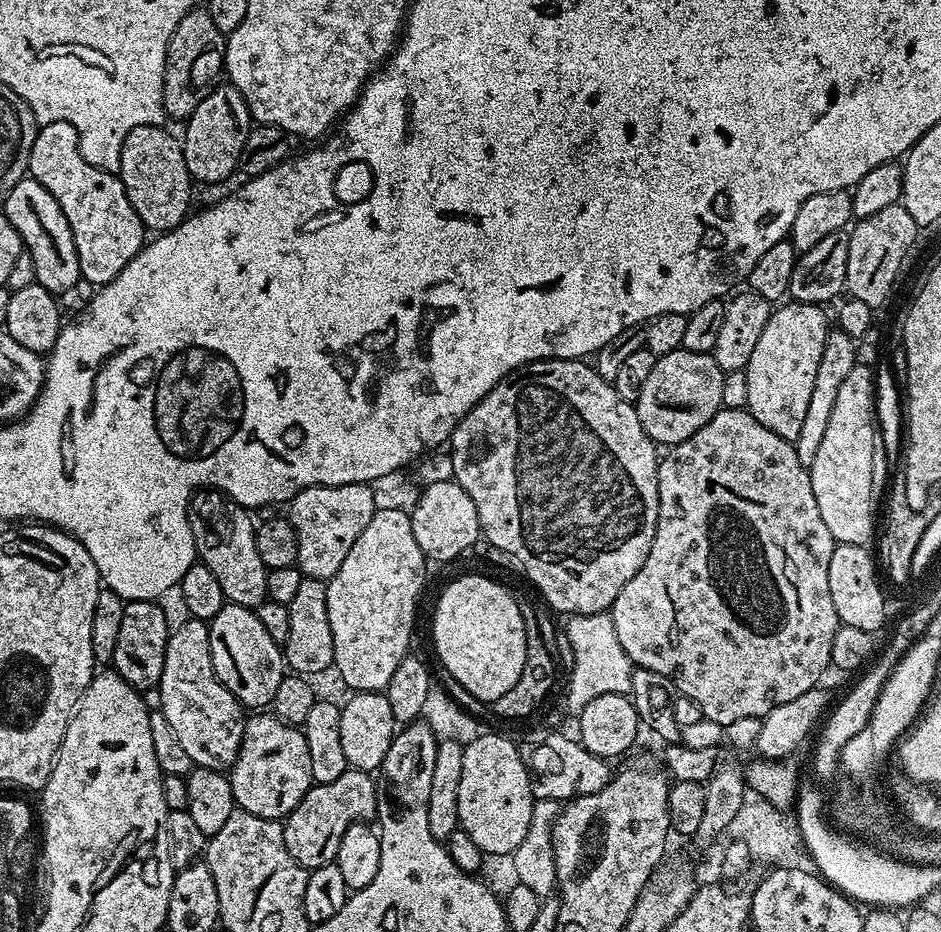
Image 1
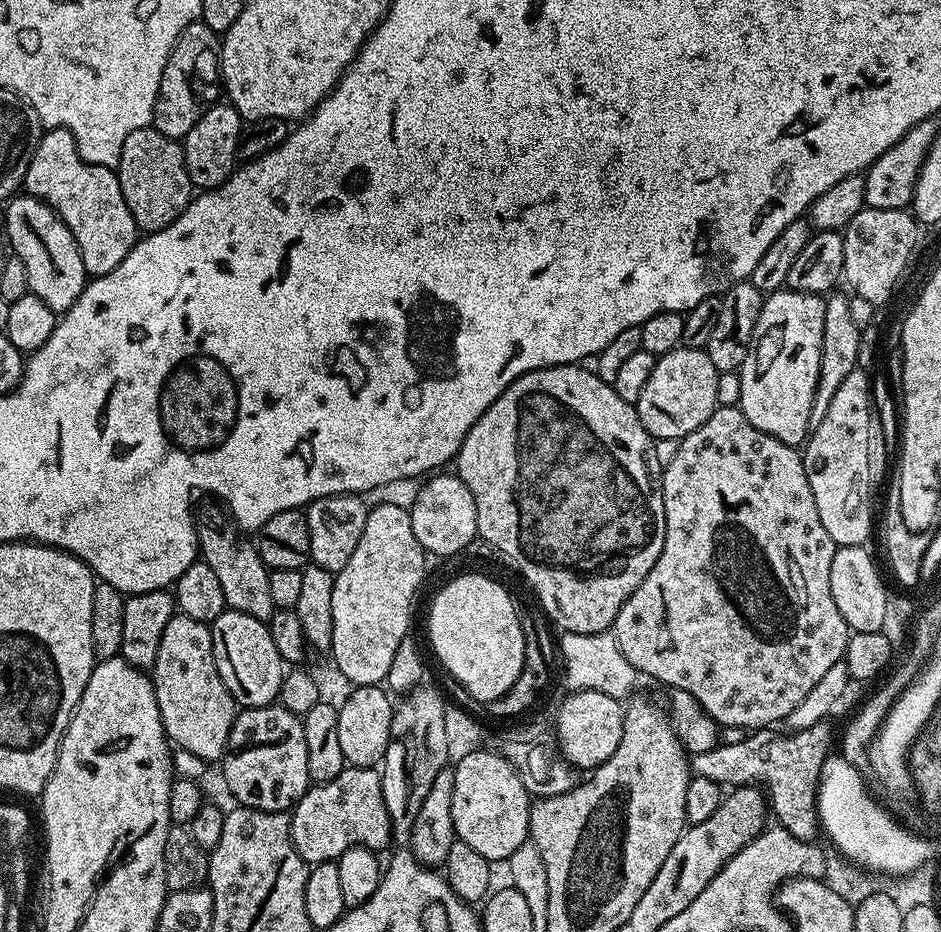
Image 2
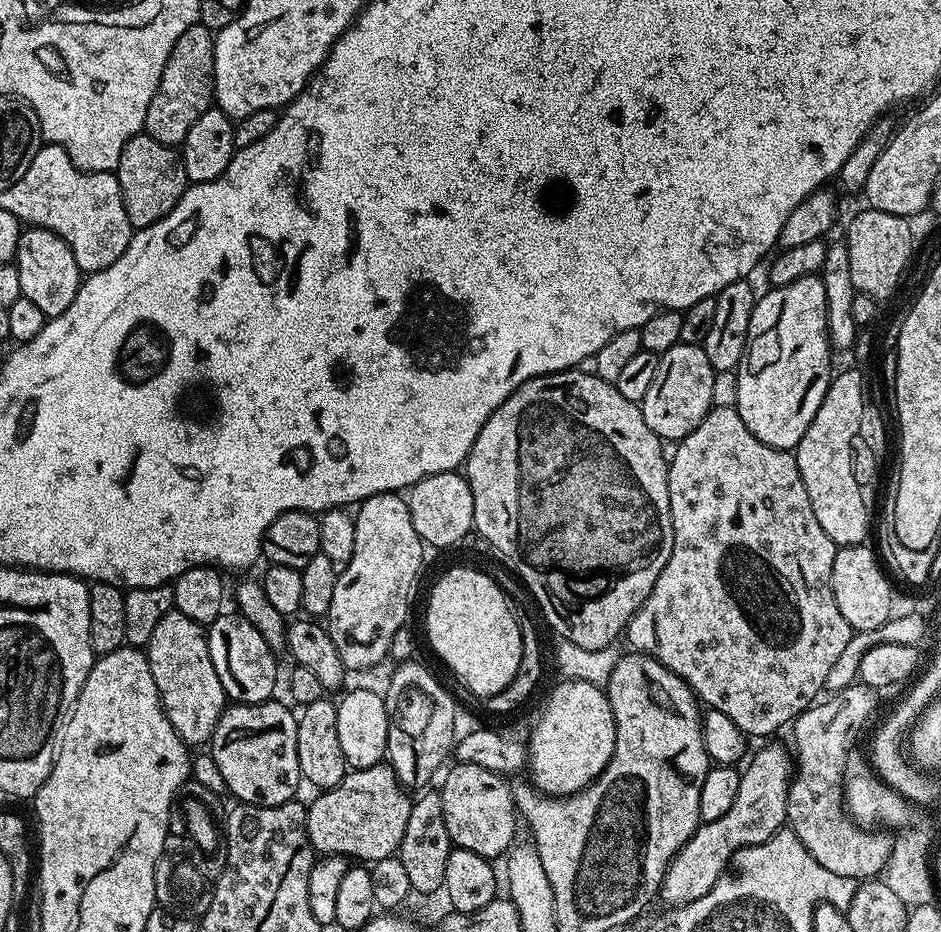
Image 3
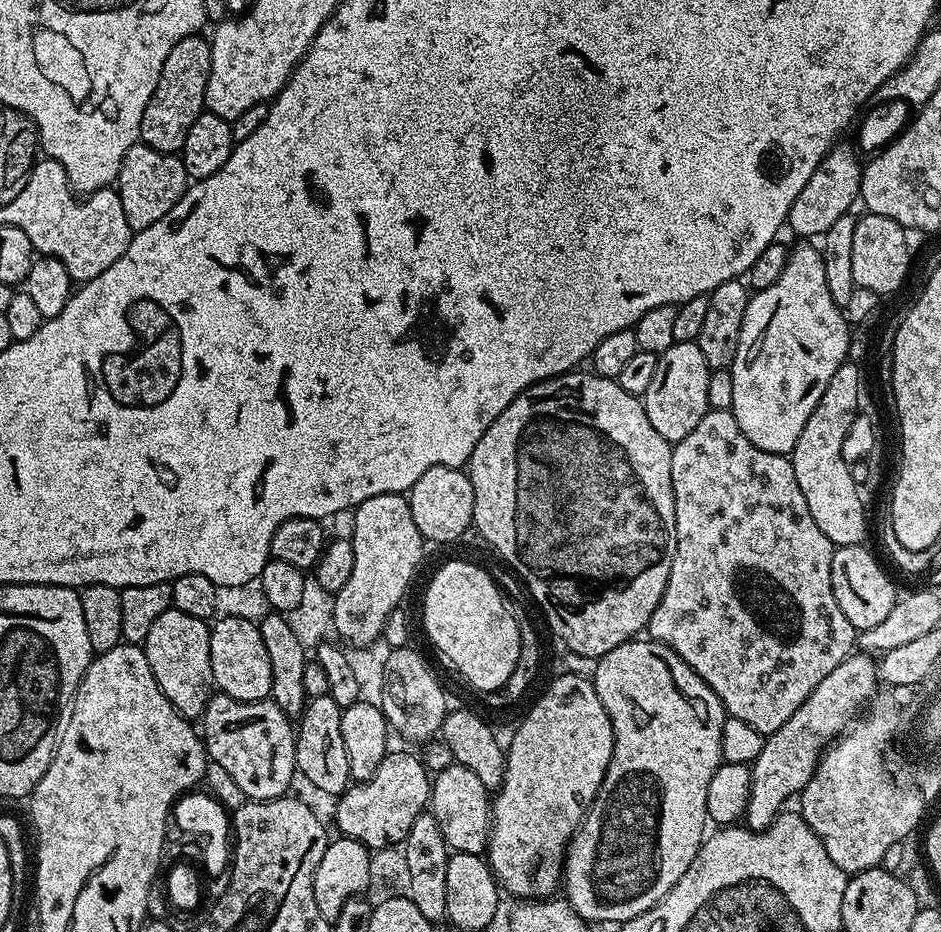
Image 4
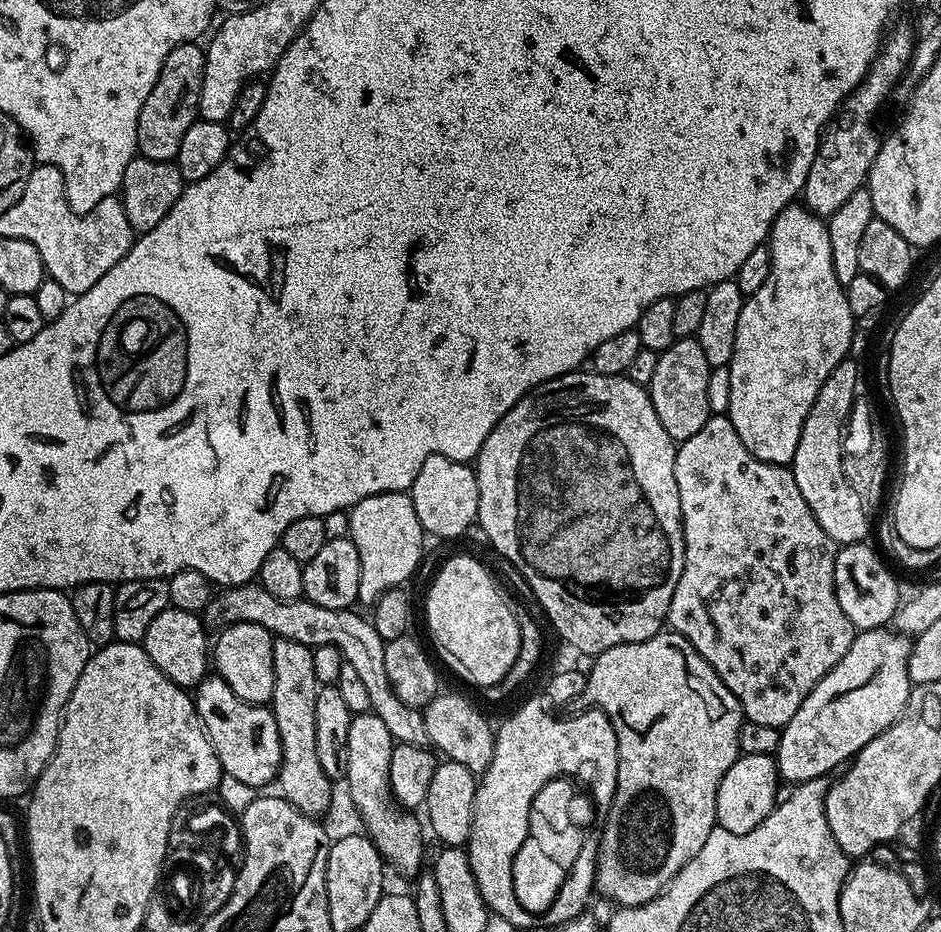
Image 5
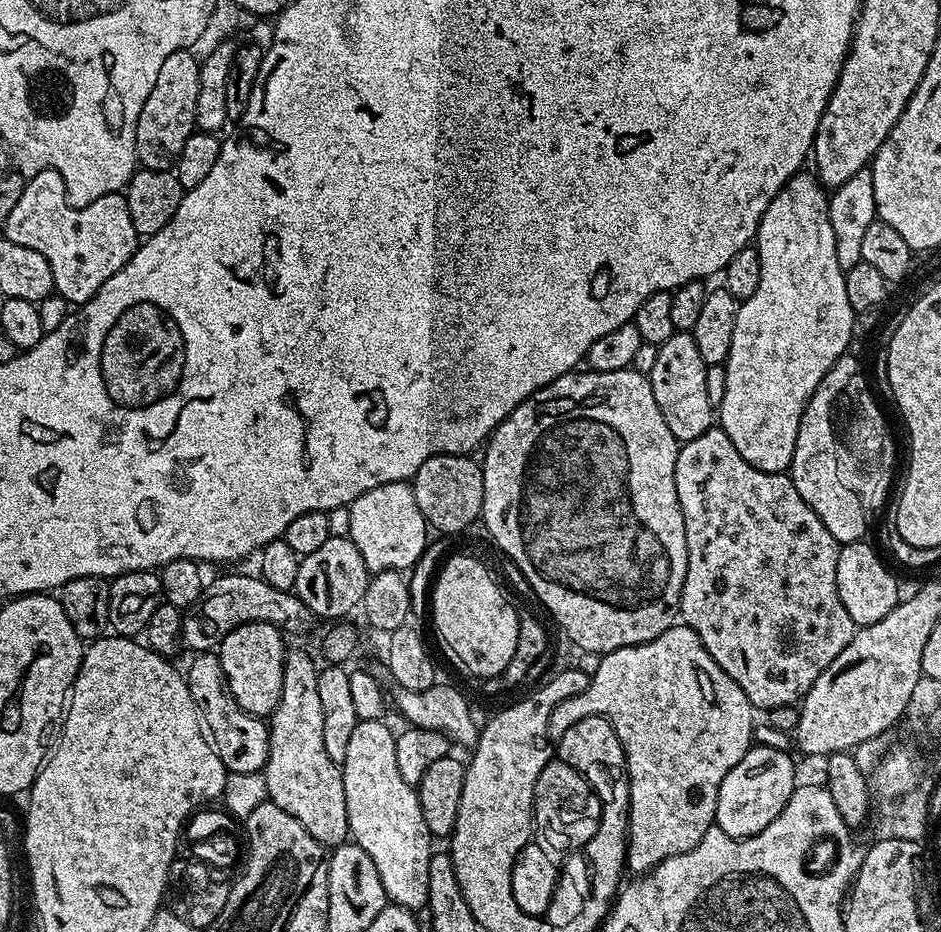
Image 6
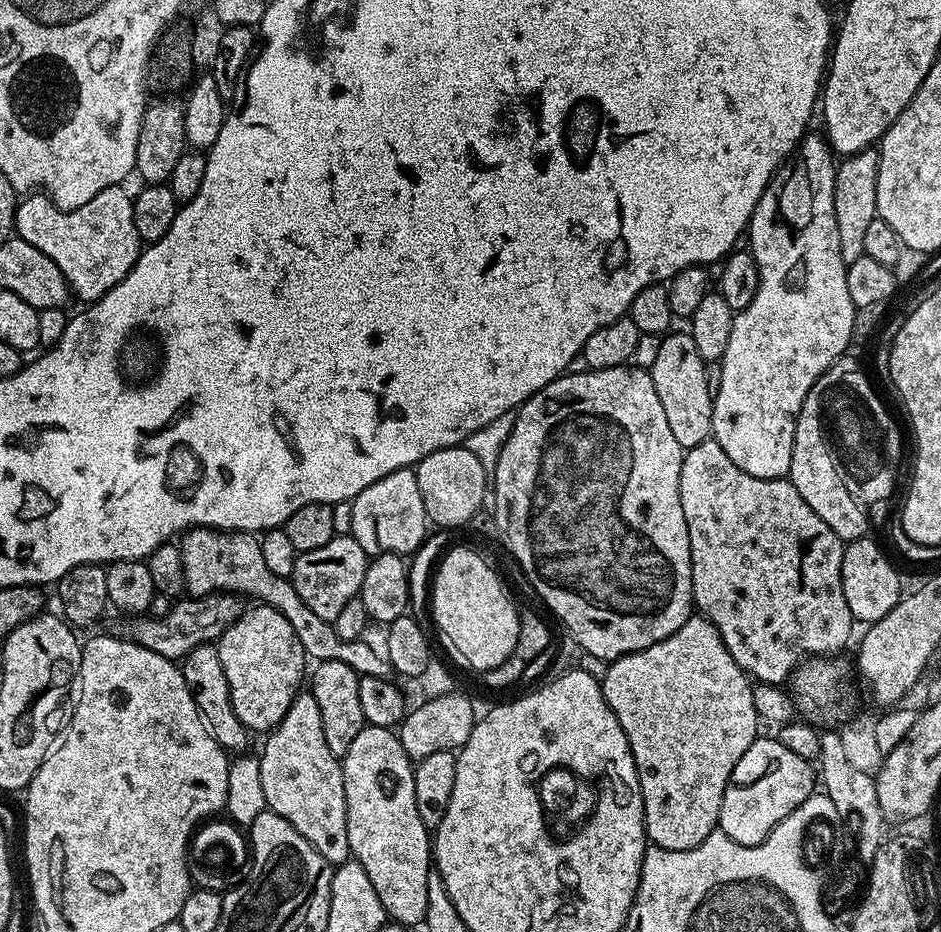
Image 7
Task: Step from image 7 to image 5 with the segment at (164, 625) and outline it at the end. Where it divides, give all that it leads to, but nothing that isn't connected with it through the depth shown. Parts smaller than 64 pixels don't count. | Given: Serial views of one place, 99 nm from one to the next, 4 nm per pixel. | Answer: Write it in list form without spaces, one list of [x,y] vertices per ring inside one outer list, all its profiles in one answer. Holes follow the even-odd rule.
[[[253,582],[217,591],[206,609],[206,620],[209,625],[220,624],[219,626],[250,622],[262,626],[273,637],[290,638],[290,642],[302,642],[310,649],[327,644],[334,646],[344,656],[344,663],[358,670],[362,683],[366,685],[366,691],[370,693],[370,711],[373,716],[382,718],[393,741],[419,748],[428,744],[423,711],[402,702],[402,698],[394,694],[390,678],[386,678],[386,642],[378,634],[378,630],[374,630],[367,615],[359,616],[352,608],[326,610],[326,606],[318,606],[303,598],[279,600],[274,598],[274,594],[266,594],[266,590],[259,583]]]

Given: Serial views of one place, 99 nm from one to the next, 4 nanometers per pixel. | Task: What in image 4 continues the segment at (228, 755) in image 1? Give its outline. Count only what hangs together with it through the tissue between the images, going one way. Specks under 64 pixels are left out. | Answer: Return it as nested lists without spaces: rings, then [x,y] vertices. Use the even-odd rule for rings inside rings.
[[[167,608],[158,614],[154,626],[150,626],[150,634],[146,634],[142,647],[146,662],[150,662],[154,682],[158,682],[174,710],[178,710],[178,714],[189,722],[199,721],[214,694],[216,682],[210,666],[209,625],[198,618],[190,618],[190,614],[182,614],[182,610]]]

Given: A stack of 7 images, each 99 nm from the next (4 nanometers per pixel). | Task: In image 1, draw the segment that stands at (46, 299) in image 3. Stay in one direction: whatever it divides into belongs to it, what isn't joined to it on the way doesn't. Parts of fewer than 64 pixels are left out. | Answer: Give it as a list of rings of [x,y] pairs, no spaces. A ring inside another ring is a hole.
[[[25,178],[10,190],[10,194],[2,202],[2,214],[18,230],[20,240],[24,243],[24,251],[33,259],[35,283],[41,284],[53,294],[68,292],[76,283],[81,283],[78,266],[78,250],[74,246],[74,234],[70,230],[70,222],[66,222],[66,214],[62,214],[62,206],[58,206],[58,198],[42,186],[42,182]]]

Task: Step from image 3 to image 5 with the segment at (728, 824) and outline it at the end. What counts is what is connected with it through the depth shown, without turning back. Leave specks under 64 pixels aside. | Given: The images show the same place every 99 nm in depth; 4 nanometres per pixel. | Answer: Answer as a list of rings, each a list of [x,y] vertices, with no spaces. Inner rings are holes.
[[[883,628],[857,631],[850,650],[818,683],[798,706],[798,714],[780,729],[780,741],[774,753],[776,771],[781,781],[789,780],[795,786],[807,780],[827,777],[836,767],[847,765],[856,753],[870,743],[880,732],[884,732],[899,716],[903,716],[908,696],[914,687],[908,677],[908,659],[912,640],[901,632]]]

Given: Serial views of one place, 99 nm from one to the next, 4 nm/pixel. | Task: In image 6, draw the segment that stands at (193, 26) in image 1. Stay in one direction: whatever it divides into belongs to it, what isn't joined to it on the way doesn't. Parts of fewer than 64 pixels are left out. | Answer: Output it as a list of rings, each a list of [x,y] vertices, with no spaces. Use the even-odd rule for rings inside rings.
[[[188,50],[170,54],[158,70],[154,90],[150,98],[142,102],[142,114],[138,114],[136,127],[136,158],[140,168],[169,171],[175,165],[178,154],[190,134],[197,131],[196,107],[198,106],[198,86],[200,85],[200,60]]]

